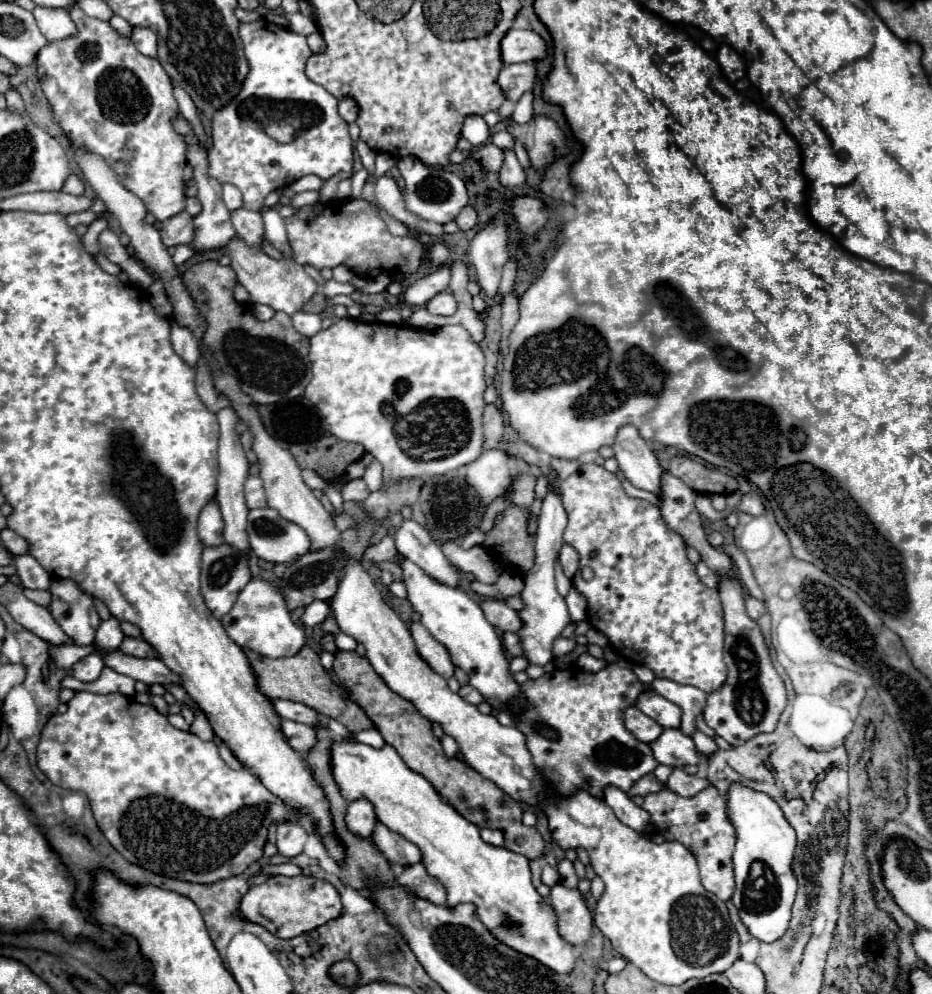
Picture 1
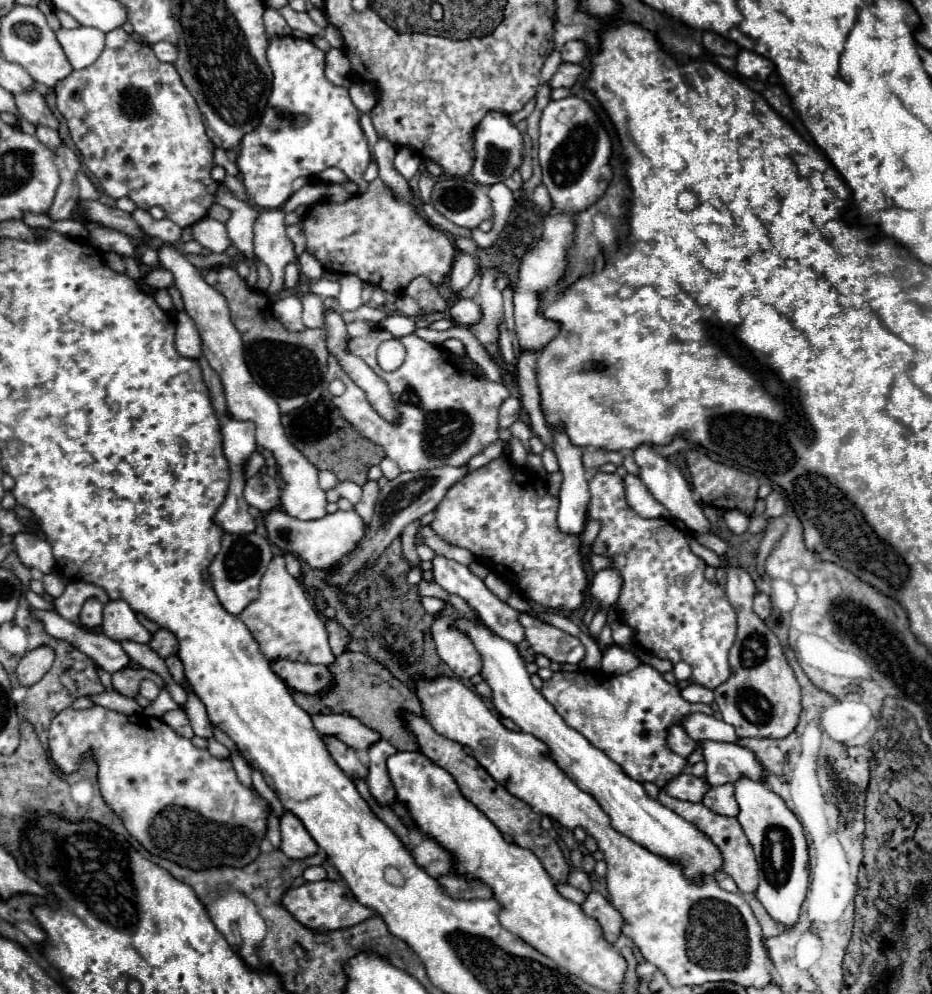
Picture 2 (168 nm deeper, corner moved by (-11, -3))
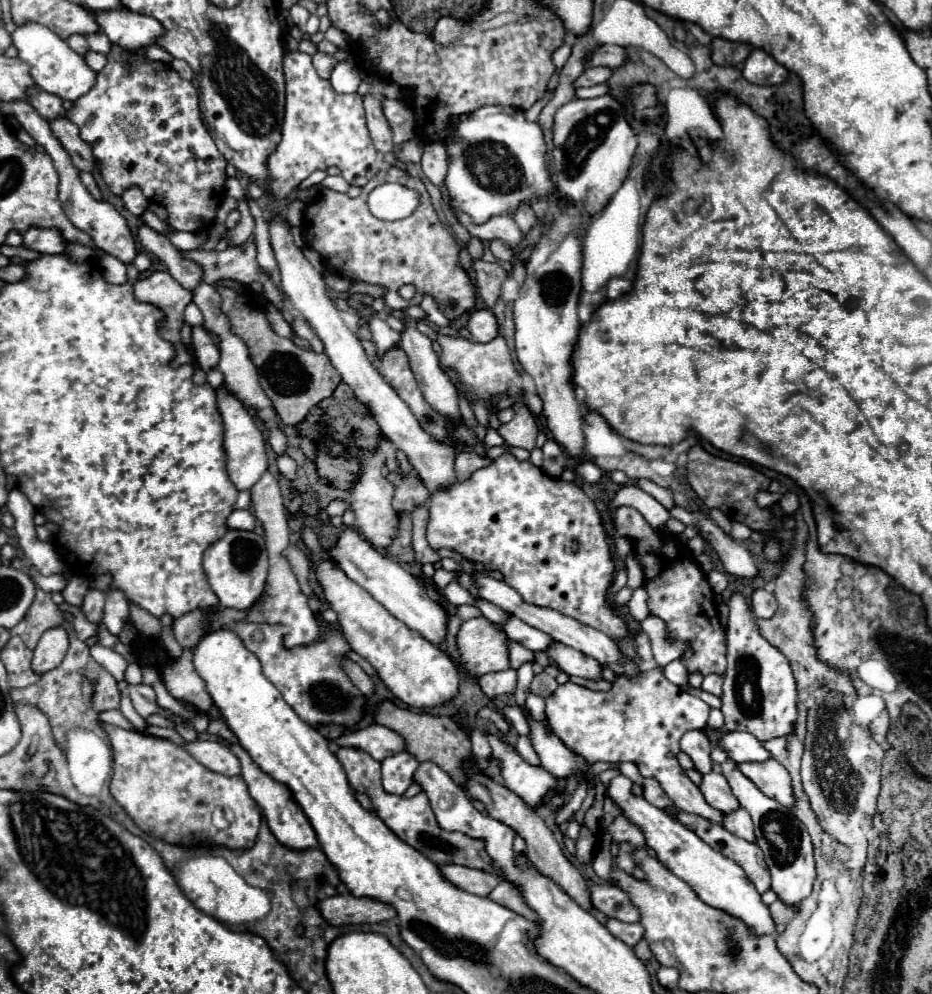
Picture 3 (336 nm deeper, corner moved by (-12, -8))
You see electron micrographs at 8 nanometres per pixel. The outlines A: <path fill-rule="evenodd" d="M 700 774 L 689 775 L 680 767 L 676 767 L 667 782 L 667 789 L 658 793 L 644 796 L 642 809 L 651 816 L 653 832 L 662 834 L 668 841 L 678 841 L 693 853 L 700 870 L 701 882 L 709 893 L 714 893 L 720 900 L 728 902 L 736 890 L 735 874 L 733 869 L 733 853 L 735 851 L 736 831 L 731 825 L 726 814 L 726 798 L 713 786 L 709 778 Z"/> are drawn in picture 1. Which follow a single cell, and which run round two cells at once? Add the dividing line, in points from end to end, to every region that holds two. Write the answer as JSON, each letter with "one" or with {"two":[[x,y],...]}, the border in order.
{"A":{"two":[[712,786],[704,788],[691,797],[681,796],[667,788]]}}

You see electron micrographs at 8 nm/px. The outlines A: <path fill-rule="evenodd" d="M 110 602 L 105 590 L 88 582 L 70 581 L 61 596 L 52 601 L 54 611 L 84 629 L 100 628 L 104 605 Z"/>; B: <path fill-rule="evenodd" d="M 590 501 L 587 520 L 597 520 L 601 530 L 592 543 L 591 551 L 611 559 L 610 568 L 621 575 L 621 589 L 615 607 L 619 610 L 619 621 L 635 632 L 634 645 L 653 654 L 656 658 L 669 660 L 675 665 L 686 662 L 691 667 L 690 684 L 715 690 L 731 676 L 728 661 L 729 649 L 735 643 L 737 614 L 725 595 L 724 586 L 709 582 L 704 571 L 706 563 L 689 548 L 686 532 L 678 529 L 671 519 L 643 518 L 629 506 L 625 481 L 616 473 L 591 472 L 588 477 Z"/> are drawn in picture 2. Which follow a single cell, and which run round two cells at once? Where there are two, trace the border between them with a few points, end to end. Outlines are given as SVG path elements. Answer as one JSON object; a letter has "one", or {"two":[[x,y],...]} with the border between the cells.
{"A":{"two":[[103,605],[94,597],[87,599],[81,605],[78,614],[78,622],[80,624]]},"B":"one"}

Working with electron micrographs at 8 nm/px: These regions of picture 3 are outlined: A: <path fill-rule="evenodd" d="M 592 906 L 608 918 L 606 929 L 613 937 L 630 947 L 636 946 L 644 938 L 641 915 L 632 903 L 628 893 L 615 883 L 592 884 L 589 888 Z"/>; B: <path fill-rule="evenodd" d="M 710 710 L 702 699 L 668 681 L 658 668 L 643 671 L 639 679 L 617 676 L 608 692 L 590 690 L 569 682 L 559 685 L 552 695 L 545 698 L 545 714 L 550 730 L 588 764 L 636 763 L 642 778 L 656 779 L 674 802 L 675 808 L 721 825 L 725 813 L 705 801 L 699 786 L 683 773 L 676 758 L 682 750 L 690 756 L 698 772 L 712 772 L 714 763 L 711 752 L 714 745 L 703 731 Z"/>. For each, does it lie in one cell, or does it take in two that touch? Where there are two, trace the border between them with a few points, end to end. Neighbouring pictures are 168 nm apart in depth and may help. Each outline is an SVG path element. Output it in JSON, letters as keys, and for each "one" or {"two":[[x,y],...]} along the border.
{"A":{"two":[[609,918],[613,917],[625,922],[638,922]]},"B":{"two":[[702,730],[688,730],[680,738],[678,746],[681,749]]}}

